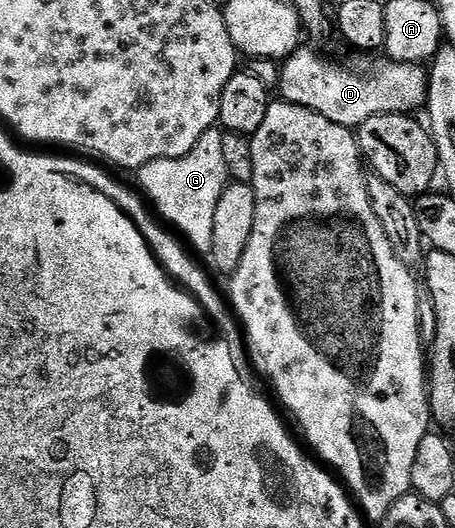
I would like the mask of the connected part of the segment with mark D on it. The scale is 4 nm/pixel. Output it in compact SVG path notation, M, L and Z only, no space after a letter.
M300 48L294 50L282 63L279 72L278 97L285 102L309 108L333 124L357 128L378 114L411 114L415 109L427 105L427 70L414 62L393 62L386 56L379 56L375 70L365 63L356 66L342 66L330 62L315 50Z

